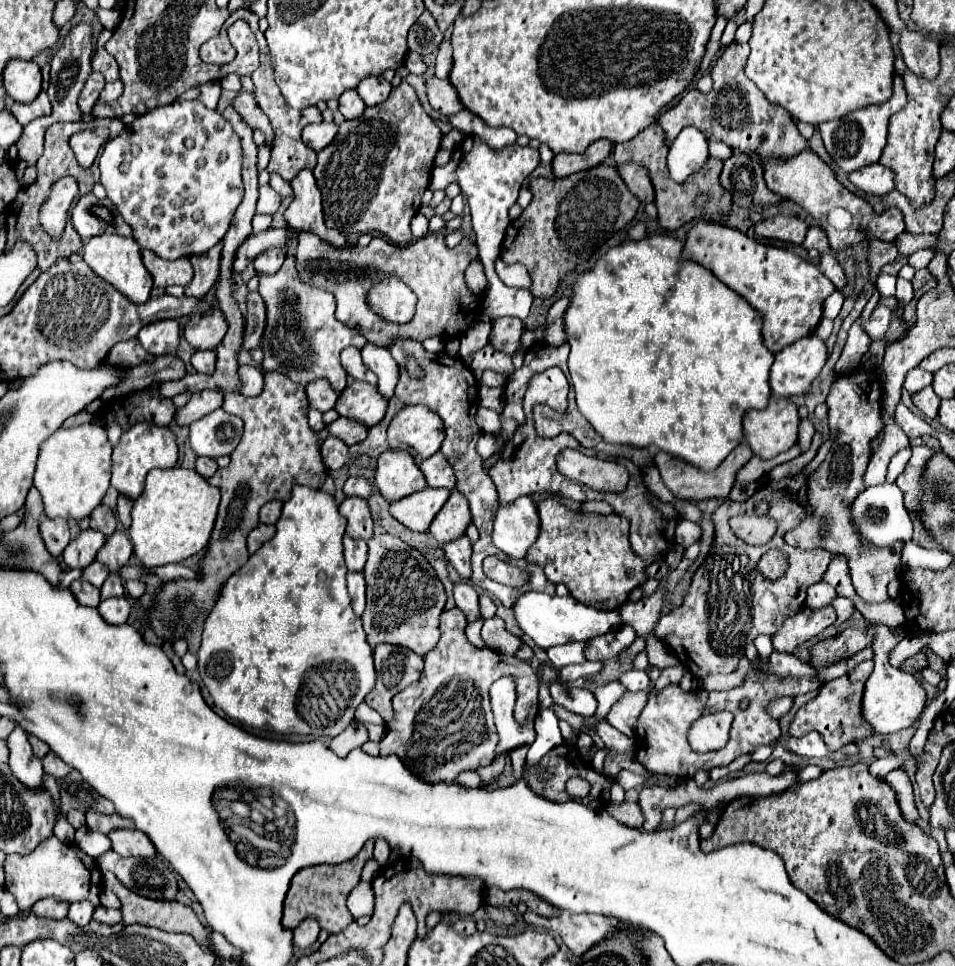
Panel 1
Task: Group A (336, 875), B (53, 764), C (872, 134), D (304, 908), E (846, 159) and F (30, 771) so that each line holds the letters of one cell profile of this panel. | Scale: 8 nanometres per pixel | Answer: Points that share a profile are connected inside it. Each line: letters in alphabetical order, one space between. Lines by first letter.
A D
B
C E
F

